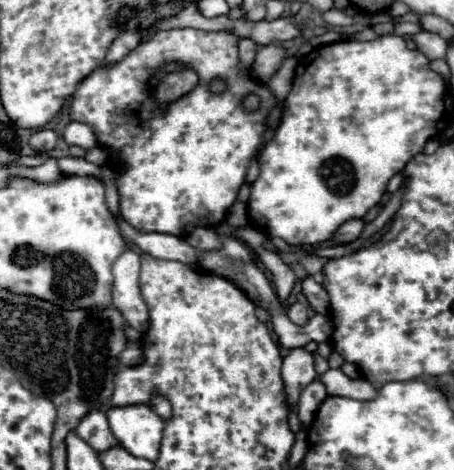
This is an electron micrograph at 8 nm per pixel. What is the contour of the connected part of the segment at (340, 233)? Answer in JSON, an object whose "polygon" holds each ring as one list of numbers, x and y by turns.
{"polygon":[[348,220,348,222,344,222,344,224,336,230,334,240,336,240,338,244,348,244,348,242,352,242,352,240,356,240,356,238,360,236,362,228,364,228,364,222,362,222,362,220]]}

